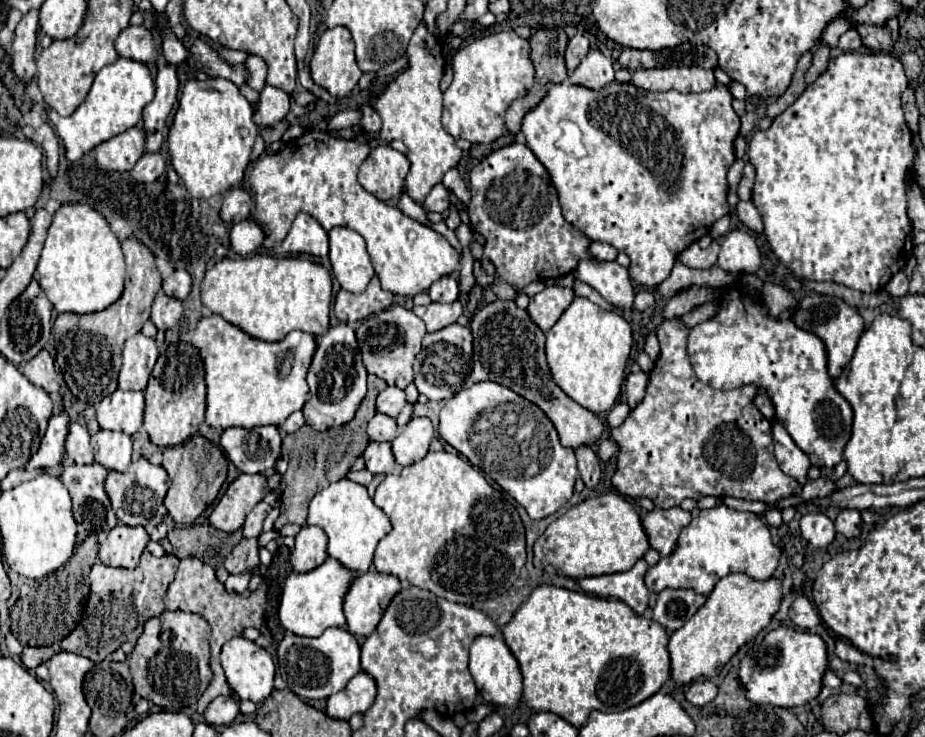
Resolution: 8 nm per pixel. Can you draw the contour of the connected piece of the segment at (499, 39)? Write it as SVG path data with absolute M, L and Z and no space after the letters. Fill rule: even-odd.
M512 30L484 36L480 40L474 40L472 46L464 46L454 56L454 80L444 92L444 112L442 112L442 124L448 134L452 134L456 140L464 138L472 144L490 144L498 140L506 132L504 124L504 112L510 106L510 102L526 90L530 90L534 82L534 68L530 62L530 42L518 38Z

